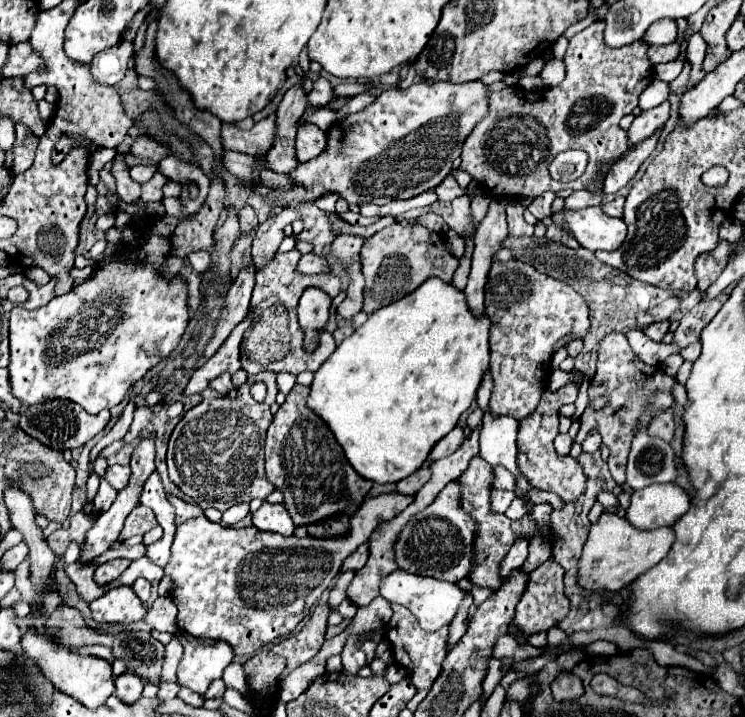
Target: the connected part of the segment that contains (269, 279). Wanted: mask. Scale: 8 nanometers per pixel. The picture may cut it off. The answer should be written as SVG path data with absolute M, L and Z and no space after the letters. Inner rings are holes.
M292 250L292 252L286 252L286 254L280 254L276 252L274 258L264 266L264 268L258 268L258 272L254 272L255 284L252 293L252 302L250 302L250 312L254 310L254 314L258 314L262 308L264 308L264 302L268 298L278 298L280 302L286 304L290 316L294 318L294 308L302 296L302 292L310 286L316 286L316 288L322 288L330 298L336 298L336 294L342 290L342 282L338 276L328 276L328 274L320 274L320 276L306 276L306 274L298 274L296 272L296 266L298 266L298 260L302 258L302 254L298 250Z

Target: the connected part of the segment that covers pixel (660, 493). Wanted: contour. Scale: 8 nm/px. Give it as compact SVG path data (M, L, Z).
M675 483L650 484L632 494L626 520L638 530L672 526L690 508L690 496Z

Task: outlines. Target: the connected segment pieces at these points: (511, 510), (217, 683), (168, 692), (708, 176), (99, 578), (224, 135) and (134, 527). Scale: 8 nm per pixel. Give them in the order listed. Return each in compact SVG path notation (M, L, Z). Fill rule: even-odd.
M515 498L510 507L505 512L505 515L511 520L521 519L524 515L527 514L527 506L523 500Z
M222 679L215 680L211 683L208 690L204 694L205 699L220 698L225 693L227 687Z
M162 682L159 685L158 699L167 701L175 698L180 690L180 686L175 682Z
M714 166L714 168L710 168L710 170L706 170L704 174L702 174L702 182L706 184L706 186L724 186L726 182L728 182L728 172L722 168L722 166Z
M112 560L108 564L102 564L94 572L94 582L98 586L104 586L104 584L116 580L128 566L130 566L130 560Z
M272 114L266 120L254 124L252 130L240 130L232 124L222 124L220 140L224 150L234 150L242 154L266 154L272 146L274 132L276 132L276 122Z
M136 506L136 508L130 512L130 516L126 518L124 530L122 530L122 534L120 534L120 542L126 540L126 538L132 538L132 536L136 536L136 534L142 534L142 536L144 536L144 534L146 534L150 528L154 528L156 524L158 524L158 522L156 522L152 510L144 508L144 506Z

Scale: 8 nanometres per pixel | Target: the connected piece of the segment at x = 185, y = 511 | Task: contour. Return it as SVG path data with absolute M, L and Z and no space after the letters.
M170 494L166 498L170 500L170 504L176 510L176 526L184 524L188 518L196 518L196 516L204 514L204 510L200 506L196 506L196 504L188 504L188 502L184 502L184 500L176 498L176 496L170 496Z

